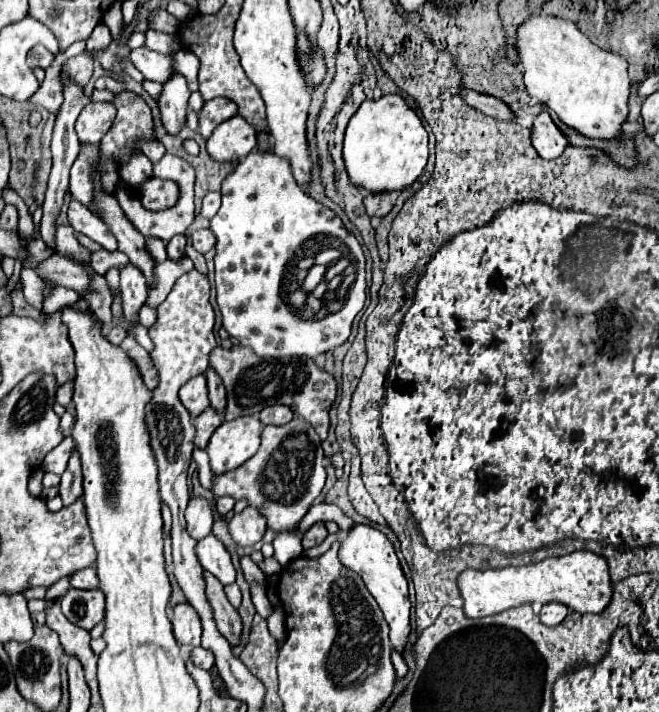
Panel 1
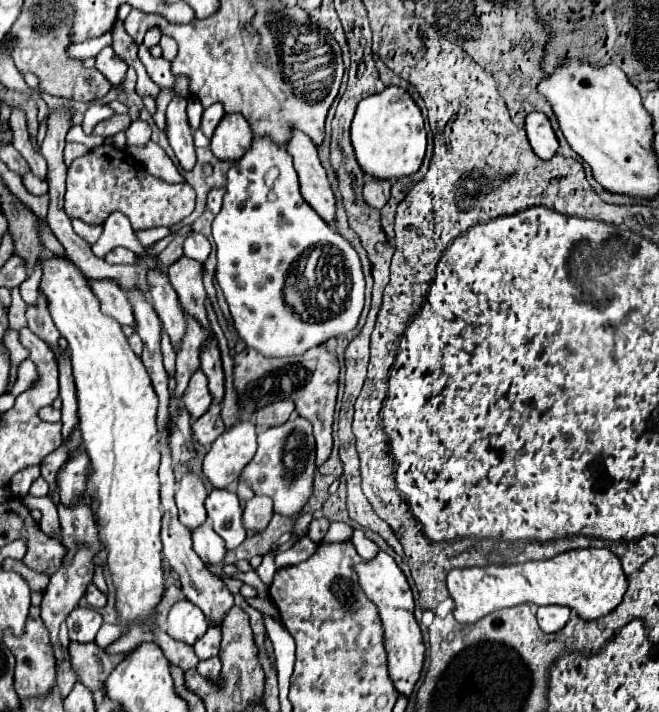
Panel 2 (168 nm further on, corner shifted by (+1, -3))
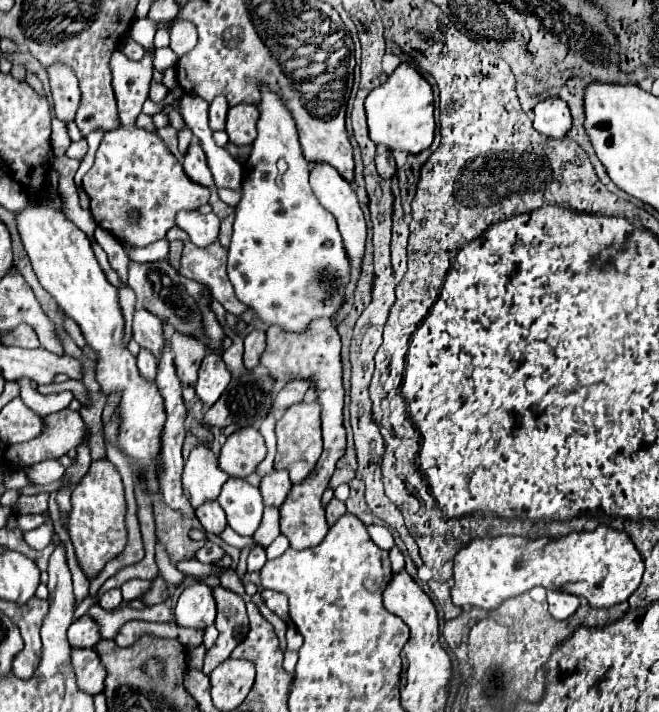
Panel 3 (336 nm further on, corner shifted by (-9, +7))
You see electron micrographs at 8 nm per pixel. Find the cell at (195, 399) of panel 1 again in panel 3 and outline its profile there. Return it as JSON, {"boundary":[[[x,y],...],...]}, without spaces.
{"boundary":[[[208,354],[202,360],[200,376],[198,376],[194,388],[196,388],[196,394],[202,400],[202,404],[206,408],[210,408],[220,398],[220,394],[224,392],[228,382],[230,382],[230,372],[226,370],[226,364],[222,362],[222,358],[216,354]]]}

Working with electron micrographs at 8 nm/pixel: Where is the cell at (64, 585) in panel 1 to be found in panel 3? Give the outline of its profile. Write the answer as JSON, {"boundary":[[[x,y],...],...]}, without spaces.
{"boundary":[[[72,648],[72,666],[76,672],[78,688],[86,694],[98,694],[104,690],[106,670],[92,648]]]}

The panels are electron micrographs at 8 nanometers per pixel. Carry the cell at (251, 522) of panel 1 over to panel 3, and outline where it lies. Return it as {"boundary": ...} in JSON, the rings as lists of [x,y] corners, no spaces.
{"boundary":[[[278,470],[278,472],[272,472],[272,474],[264,476],[262,482],[260,482],[260,492],[262,492],[262,498],[264,498],[264,506],[280,508],[282,502],[286,500],[286,496],[288,496],[290,488],[292,488],[292,484],[288,480],[286,470]]]}

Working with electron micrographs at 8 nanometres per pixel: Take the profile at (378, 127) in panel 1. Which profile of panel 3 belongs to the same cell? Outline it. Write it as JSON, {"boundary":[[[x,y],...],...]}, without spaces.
{"boundary":[[[400,64],[384,84],[374,88],[366,98],[366,118],[370,140],[376,146],[420,154],[434,140],[434,96],[430,84],[410,66]]]}

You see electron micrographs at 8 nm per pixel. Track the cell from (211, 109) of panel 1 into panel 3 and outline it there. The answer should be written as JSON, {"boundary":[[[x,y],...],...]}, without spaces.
{"boundary":[[[222,96],[214,98],[214,102],[210,104],[210,128],[212,130],[224,130],[226,112],[228,112],[226,98],[222,98]]]}

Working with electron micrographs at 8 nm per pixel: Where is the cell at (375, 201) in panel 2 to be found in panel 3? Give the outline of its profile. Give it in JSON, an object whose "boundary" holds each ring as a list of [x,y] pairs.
{"boundary":[[[378,150],[378,154],[376,154],[376,168],[378,168],[378,174],[384,180],[394,178],[394,174],[396,174],[396,160],[394,160],[390,150]]]}

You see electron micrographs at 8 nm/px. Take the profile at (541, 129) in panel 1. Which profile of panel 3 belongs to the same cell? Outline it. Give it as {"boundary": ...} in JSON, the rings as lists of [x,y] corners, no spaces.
{"boundary":[[[548,98],[534,106],[534,128],[550,138],[562,138],[572,126],[568,104],[560,98]]]}

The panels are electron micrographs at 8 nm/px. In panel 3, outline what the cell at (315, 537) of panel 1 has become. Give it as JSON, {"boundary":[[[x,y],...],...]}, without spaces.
{"boundary":[[[332,498],[330,500],[330,504],[326,506],[326,522],[332,526],[340,516],[344,516],[346,514],[346,506],[344,506],[344,502],[340,502],[338,498]]]}

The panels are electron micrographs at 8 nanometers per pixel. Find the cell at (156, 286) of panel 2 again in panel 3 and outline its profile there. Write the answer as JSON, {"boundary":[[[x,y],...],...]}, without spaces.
{"boundary":[[[182,332],[172,334],[172,352],[176,372],[182,384],[194,384],[198,378],[198,368],[206,356],[206,346],[196,336],[182,336]]]}

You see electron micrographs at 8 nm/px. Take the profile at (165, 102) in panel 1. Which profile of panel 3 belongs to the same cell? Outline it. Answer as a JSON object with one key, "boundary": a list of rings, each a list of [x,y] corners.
{"boundary":[[[194,140],[188,150],[186,150],[186,156],[184,156],[184,170],[186,174],[198,182],[198,184],[206,184],[206,186],[212,186],[214,180],[210,176],[210,168],[206,164],[206,154],[202,152],[202,146],[198,144],[198,140]]]}

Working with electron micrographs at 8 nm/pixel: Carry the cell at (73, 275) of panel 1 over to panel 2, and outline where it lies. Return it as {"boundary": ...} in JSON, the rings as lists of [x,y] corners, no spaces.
{"boundary":[[[102,280],[102,282],[90,282],[94,294],[100,298],[102,302],[102,310],[116,318],[122,326],[136,326],[134,322],[134,312],[132,312],[132,304],[128,302],[126,294],[116,286],[116,282],[108,282],[108,280]]]}

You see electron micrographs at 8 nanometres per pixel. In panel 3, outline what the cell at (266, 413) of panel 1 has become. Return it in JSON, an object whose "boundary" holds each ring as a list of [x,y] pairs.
{"boundary":[[[292,380],[288,382],[274,400],[274,410],[288,410],[292,404],[300,404],[304,400],[306,390],[310,388],[308,380]]]}

